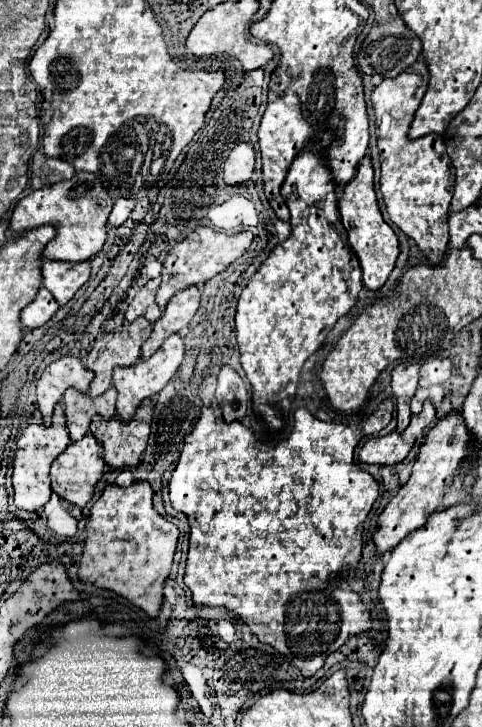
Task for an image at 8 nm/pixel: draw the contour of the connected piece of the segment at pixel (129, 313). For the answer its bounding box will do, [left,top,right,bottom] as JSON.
[126,278,162,322]

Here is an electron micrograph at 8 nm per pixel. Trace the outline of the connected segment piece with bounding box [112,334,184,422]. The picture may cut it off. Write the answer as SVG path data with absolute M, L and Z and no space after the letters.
M172 334L148 360L142 358L134 366L116 366L112 380L114 380L114 386L118 390L118 404L116 404L118 416L124 422L128 422L144 398L158 394L170 382L170 378L178 372L182 358L184 358L184 340L180 334Z

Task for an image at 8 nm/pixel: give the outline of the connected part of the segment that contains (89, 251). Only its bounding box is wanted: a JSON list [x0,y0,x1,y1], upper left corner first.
[6,172,112,262]

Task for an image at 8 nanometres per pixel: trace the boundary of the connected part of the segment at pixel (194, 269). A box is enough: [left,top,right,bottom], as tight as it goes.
[178,228,252,292]

